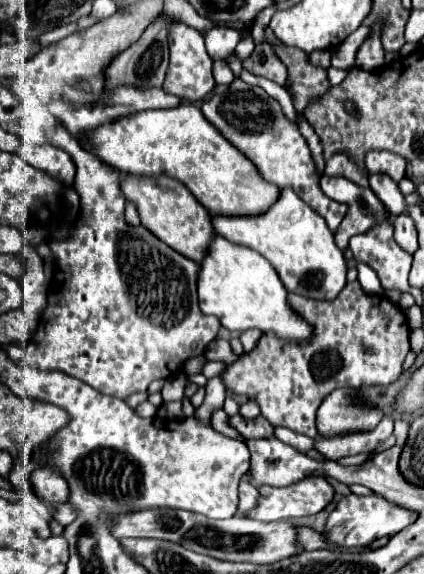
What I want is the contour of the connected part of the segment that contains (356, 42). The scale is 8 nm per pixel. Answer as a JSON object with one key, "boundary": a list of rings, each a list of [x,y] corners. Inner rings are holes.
{"boundary":[[[360,27],[356,29],[356,33],[352,33],[348,37],[348,41],[344,41],[338,49],[332,51],[332,67],[336,69],[350,69],[356,65],[356,53],[360,49],[360,45],[370,37],[372,27]]]}

